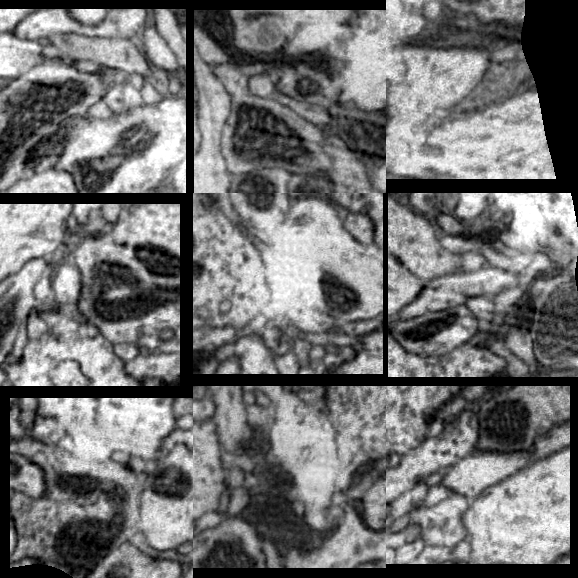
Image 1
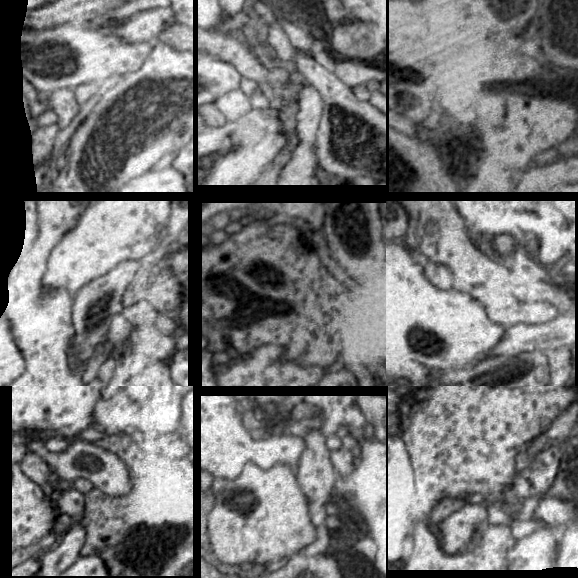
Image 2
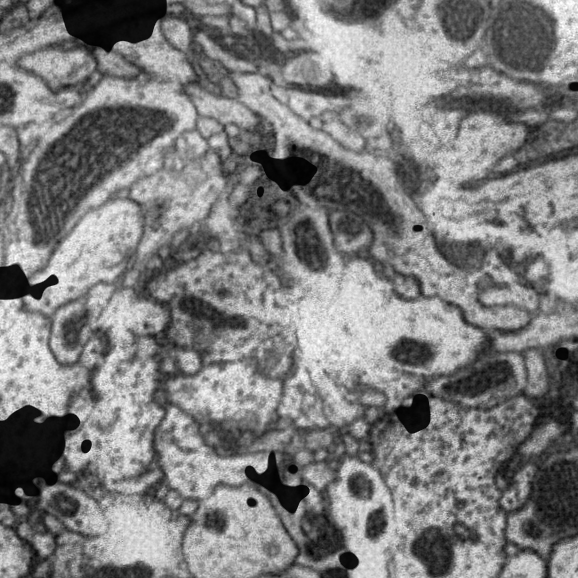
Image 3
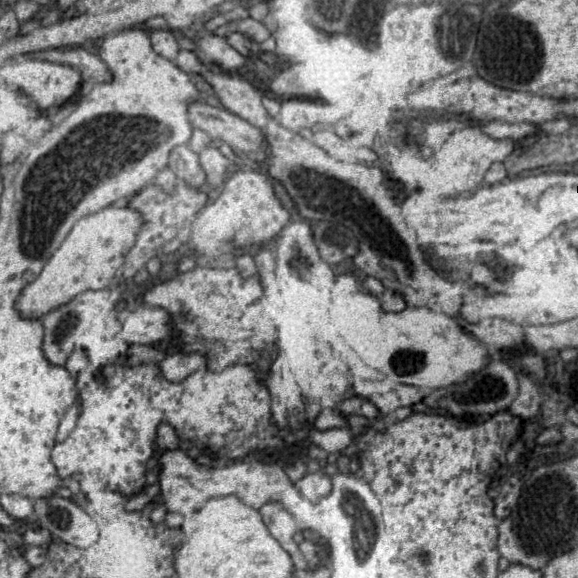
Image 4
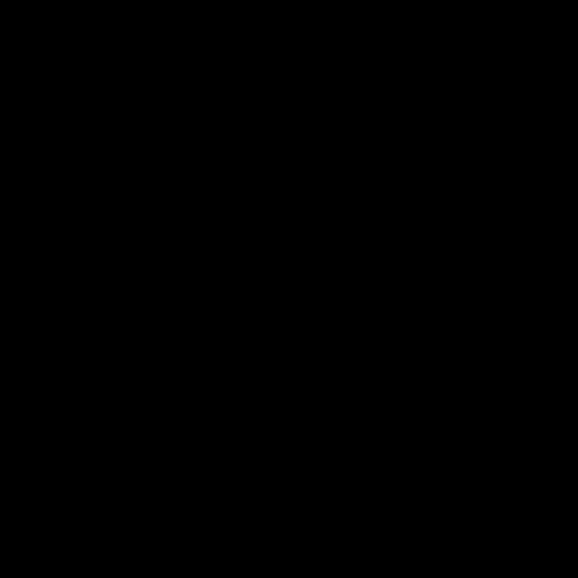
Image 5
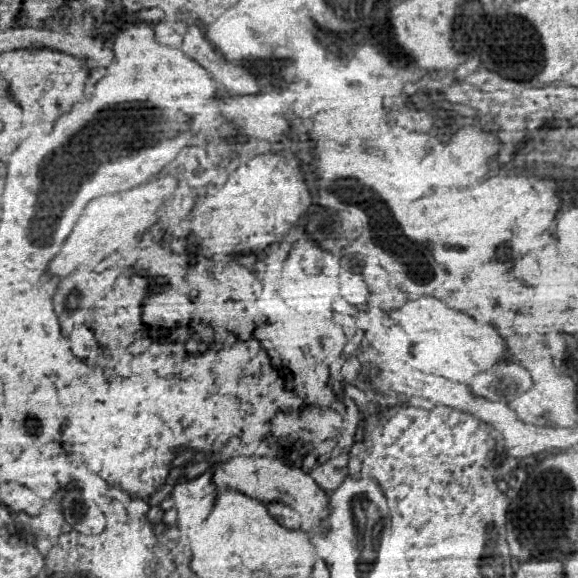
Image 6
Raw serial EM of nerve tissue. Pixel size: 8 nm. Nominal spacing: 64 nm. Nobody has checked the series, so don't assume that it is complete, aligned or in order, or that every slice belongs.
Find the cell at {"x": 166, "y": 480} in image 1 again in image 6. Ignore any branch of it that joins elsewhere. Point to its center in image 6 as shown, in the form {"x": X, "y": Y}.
{"x": 240, "y": 544}

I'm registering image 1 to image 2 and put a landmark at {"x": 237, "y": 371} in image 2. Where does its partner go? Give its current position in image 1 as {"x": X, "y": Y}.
{"x": 137, "y": 357}

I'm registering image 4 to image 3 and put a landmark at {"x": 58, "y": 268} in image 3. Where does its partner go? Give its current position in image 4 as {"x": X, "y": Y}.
{"x": 46, "y": 279}

